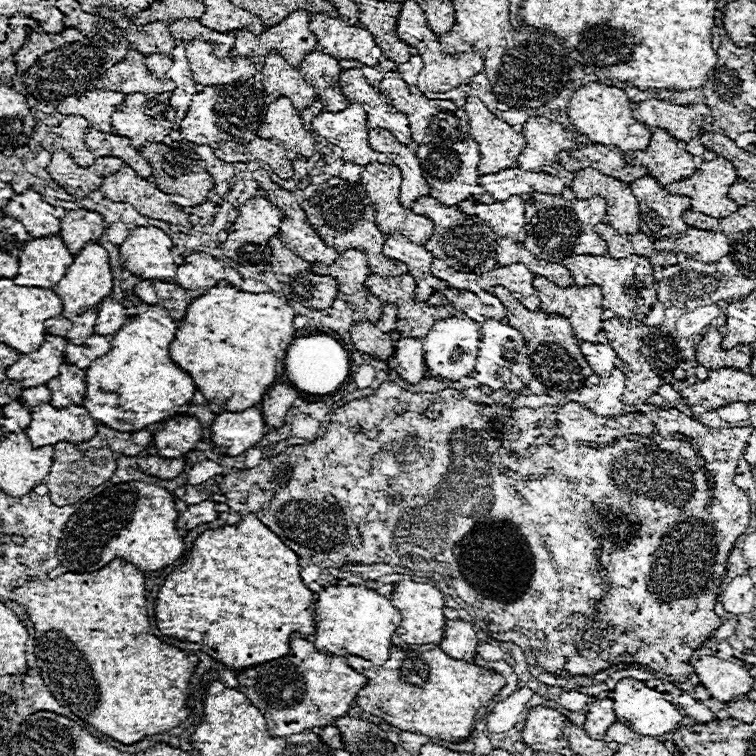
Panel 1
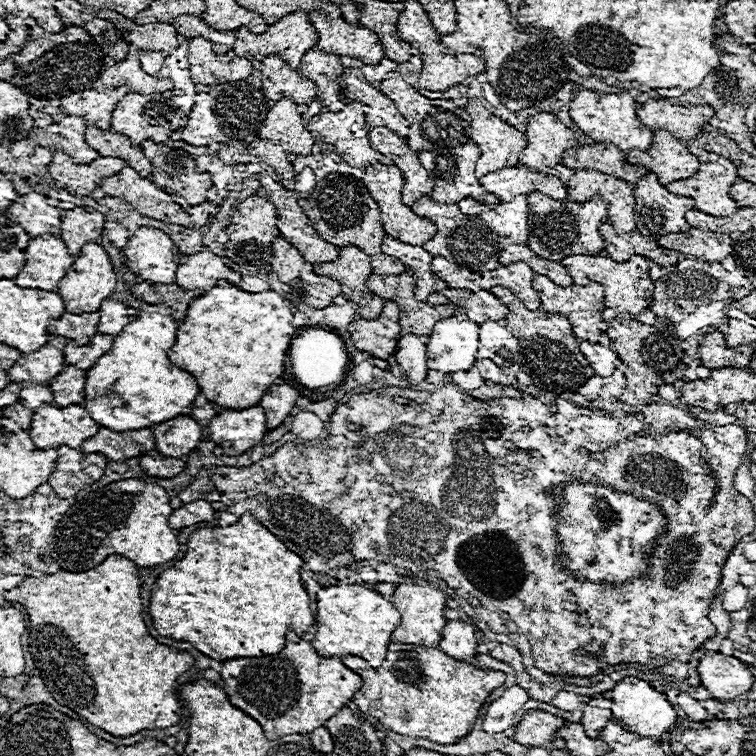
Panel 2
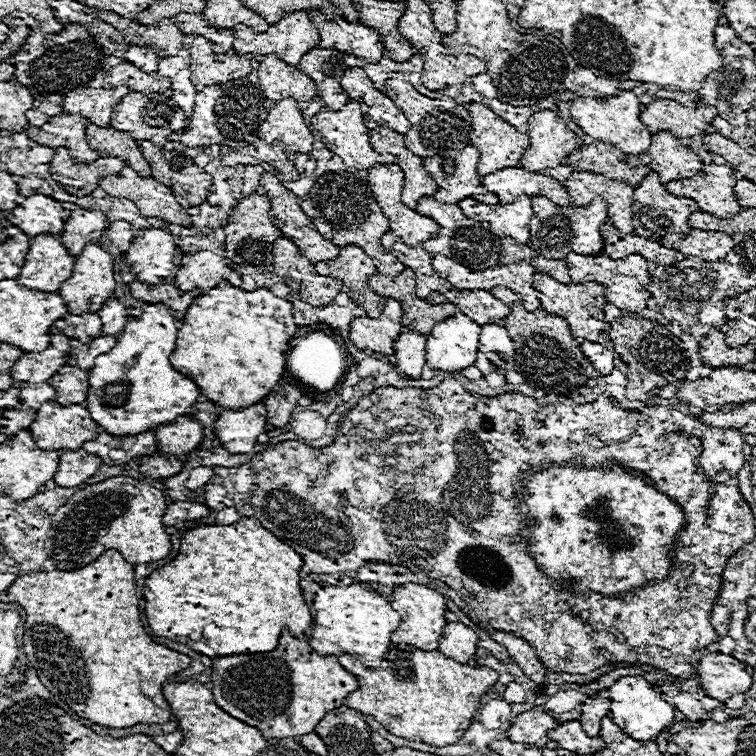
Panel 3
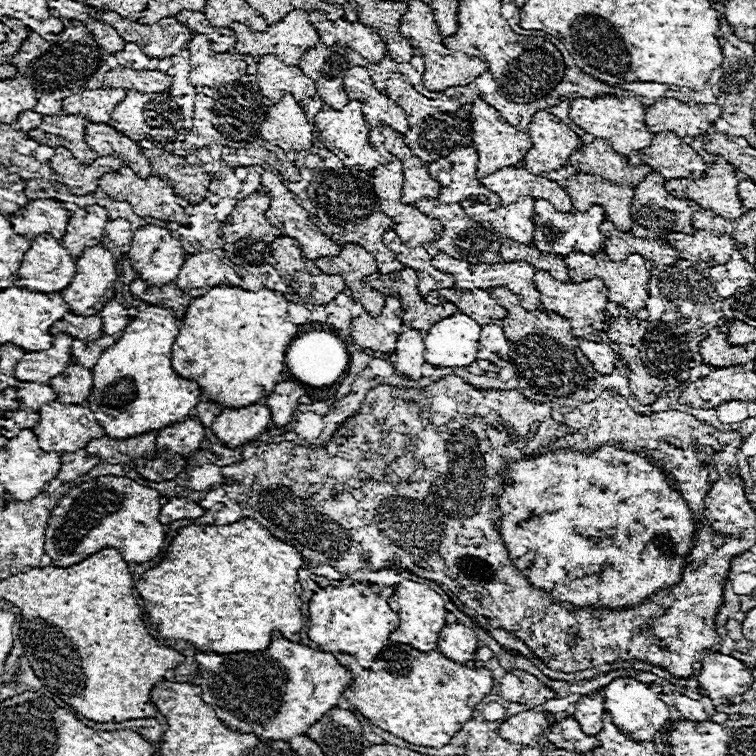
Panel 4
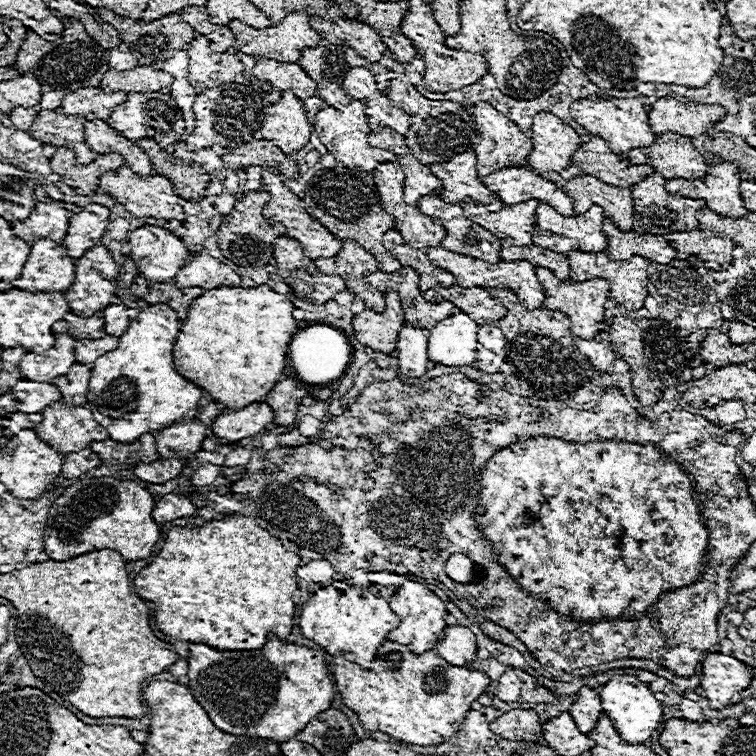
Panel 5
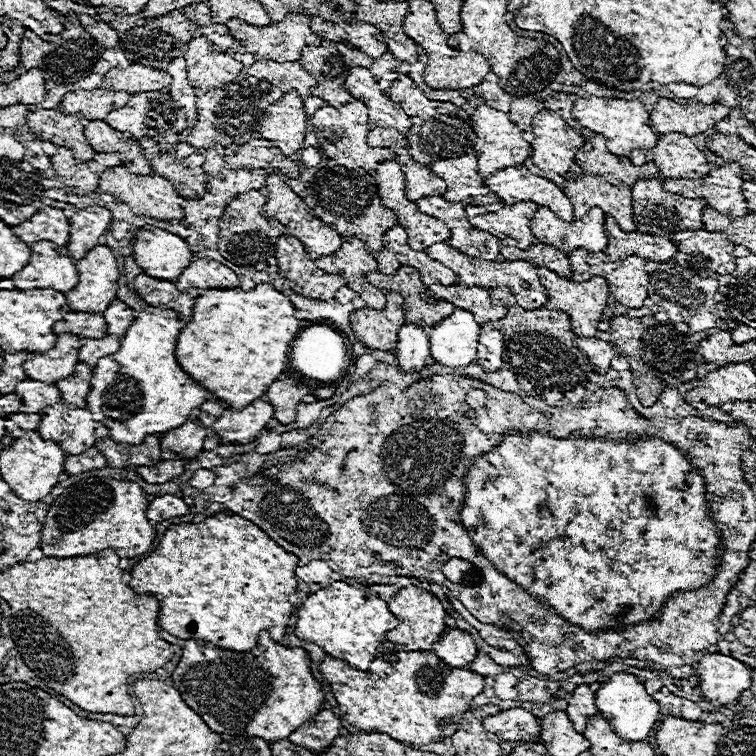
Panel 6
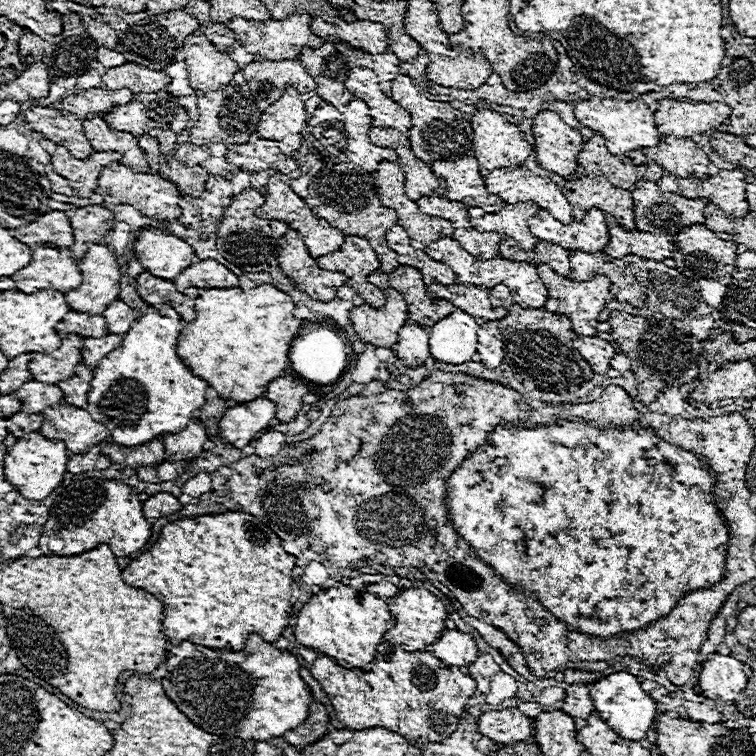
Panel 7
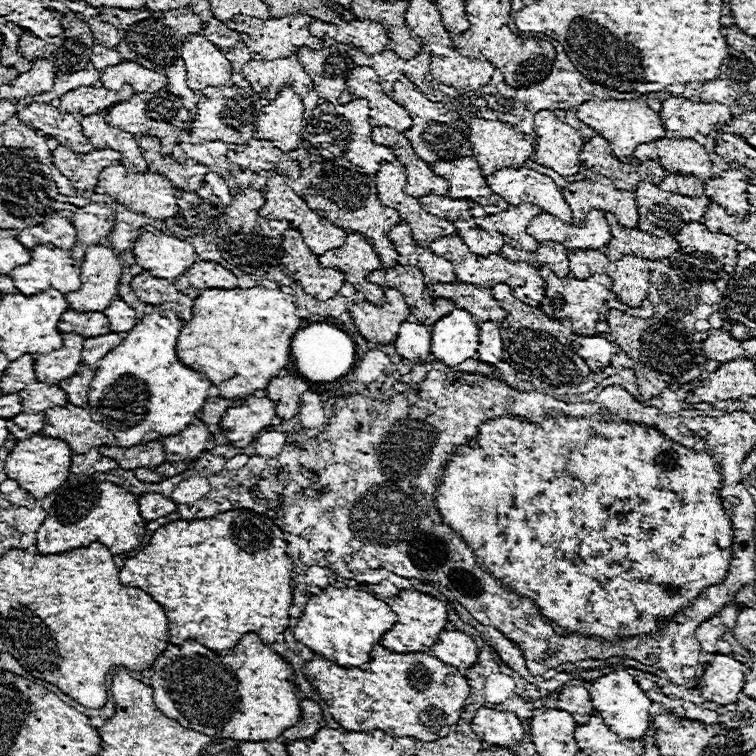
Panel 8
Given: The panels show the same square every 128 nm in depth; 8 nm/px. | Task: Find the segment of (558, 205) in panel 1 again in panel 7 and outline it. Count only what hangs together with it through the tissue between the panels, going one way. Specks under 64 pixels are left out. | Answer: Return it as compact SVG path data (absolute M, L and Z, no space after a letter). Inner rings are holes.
M592 208L580 222L562 224L548 210L540 210L534 218L528 220L530 232L538 240L546 240L550 244L558 244L566 250L582 248L582 252L598 252L608 244L608 228L604 220L604 212Z

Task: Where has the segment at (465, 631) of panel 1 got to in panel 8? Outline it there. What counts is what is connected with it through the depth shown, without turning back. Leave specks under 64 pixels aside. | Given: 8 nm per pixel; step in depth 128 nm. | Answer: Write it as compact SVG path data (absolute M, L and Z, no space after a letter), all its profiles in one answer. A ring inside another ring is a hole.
M446 630L438 636L438 644L430 648L430 654L454 668L470 668L478 662L478 648L470 636L458 630Z

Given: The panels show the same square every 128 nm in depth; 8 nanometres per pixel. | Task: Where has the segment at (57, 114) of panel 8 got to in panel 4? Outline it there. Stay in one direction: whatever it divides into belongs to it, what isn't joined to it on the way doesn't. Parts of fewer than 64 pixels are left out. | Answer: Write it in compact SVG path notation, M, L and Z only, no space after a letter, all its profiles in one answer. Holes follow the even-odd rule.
M60 114L60 116L42 116L42 124L28 132L28 138L58 148L68 148L74 158L82 164L92 164L98 154L88 148L84 140L84 128L88 120L74 114Z

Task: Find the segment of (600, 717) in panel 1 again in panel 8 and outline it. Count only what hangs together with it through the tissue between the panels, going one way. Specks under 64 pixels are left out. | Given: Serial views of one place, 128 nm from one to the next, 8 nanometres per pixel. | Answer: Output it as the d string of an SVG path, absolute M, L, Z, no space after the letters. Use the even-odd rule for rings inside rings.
M570 680L560 688L558 708L570 712L578 724L586 724L594 706L590 702L590 692L584 680Z

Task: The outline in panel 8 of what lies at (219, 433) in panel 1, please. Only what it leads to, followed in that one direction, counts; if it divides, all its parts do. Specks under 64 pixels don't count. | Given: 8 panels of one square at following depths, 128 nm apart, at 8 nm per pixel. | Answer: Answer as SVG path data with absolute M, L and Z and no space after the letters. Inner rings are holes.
M248 396L242 400L240 406L228 408L224 412L220 428L232 446L244 448L254 440L254 436L262 428L270 426L274 418L276 418L276 404L272 400Z

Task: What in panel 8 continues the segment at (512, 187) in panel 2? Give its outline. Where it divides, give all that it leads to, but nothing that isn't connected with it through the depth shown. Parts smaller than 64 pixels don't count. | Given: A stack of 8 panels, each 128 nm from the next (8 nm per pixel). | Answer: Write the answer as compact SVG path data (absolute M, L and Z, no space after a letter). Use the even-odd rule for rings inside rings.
M502 168L494 174L486 176L486 184L498 196L502 196L508 204L530 202L562 220L564 224L572 224L572 212L566 204L560 186L544 174L528 168Z

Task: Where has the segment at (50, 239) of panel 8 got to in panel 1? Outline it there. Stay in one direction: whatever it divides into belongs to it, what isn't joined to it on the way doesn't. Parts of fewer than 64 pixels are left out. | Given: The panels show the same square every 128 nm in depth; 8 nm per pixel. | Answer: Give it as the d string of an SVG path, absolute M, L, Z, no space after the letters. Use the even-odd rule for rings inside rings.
M26 190L22 194L14 194L10 204L2 208L2 212L18 222L22 222L32 238L42 236L58 236L60 218L54 216L54 206L42 200L42 194L34 190Z

